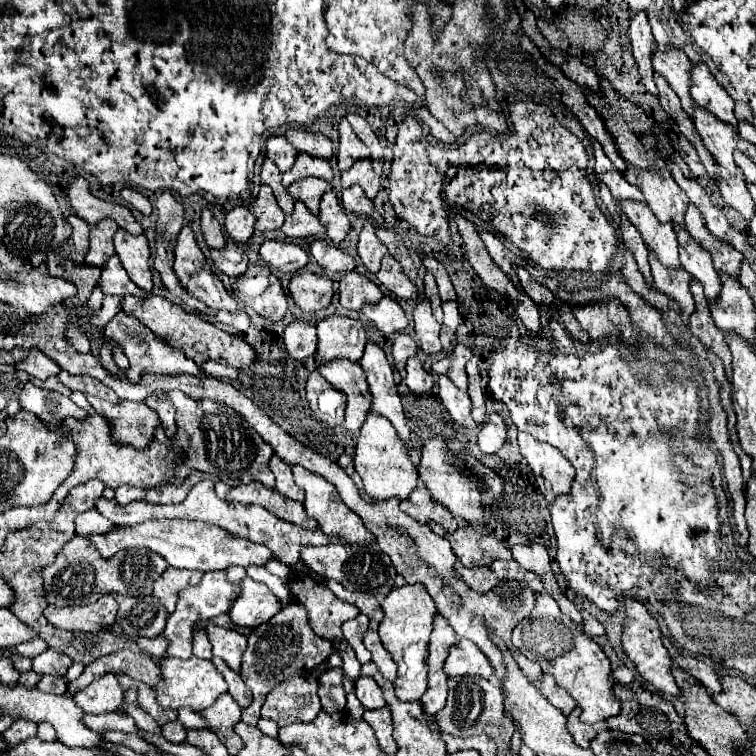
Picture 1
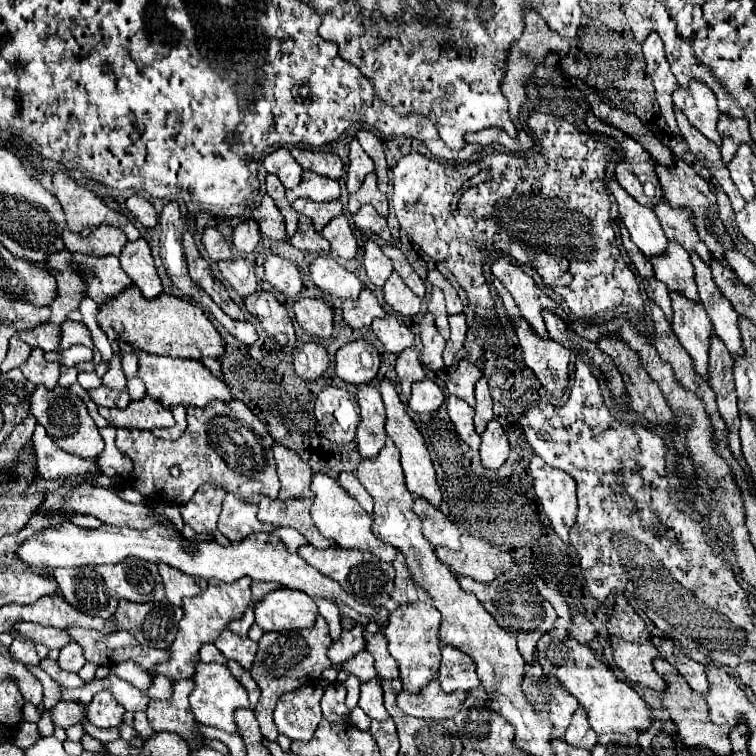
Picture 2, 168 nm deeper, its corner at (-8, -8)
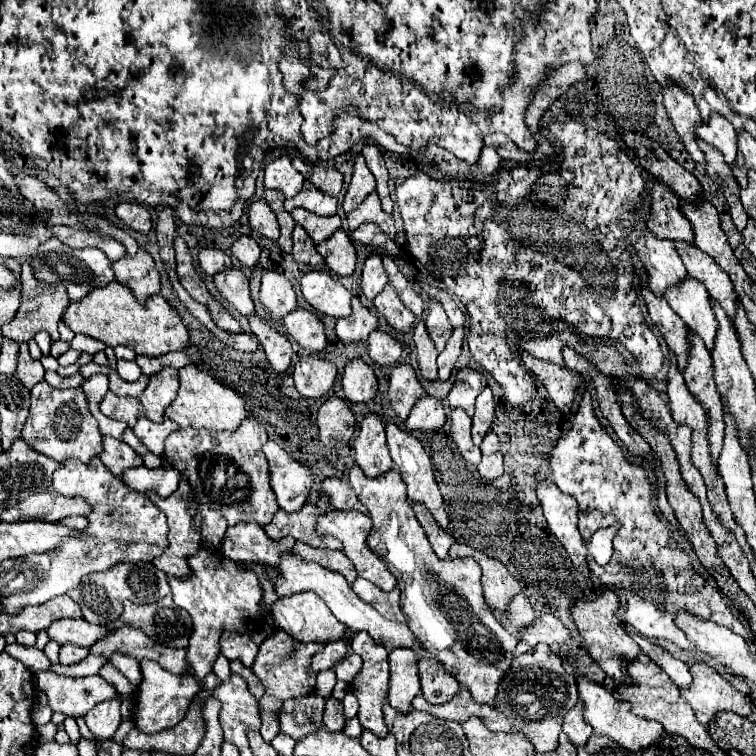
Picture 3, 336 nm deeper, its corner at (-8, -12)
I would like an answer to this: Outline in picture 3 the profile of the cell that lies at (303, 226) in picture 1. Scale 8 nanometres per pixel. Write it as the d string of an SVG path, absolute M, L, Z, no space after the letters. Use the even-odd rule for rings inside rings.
M296 226L292 232L292 256L296 262L302 264L312 264L312 266L322 266L324 258L316 252L316 244L312 244L312 238L308 236L308 232L304 232L304 228Z

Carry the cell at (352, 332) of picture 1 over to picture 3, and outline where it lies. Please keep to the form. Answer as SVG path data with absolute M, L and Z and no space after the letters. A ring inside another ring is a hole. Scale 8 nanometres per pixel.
M354 358L346 364L342 374L342 386L350 402L368 402L378 392L376 374L362 358Z

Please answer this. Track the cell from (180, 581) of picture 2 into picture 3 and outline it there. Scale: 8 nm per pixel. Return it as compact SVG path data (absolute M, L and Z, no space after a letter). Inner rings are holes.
M180 480L180 488L168 496L168 498L160 498L158 494L154 492L146 492L150 496L150 500L166 514L168 518L168 526L170 526L170 532L168 532L168 548L164 550L162 556L154 558L152 564L156 564L156 568L160 568L162 572L166 574L172 574L172 576L192 576L192 568L188 564L188 556L194 556L198 550L200 550L200 544L202 544L202 536L200 536L200 518L196 516L196 502L194 502L194 494L188 486L186 480Z

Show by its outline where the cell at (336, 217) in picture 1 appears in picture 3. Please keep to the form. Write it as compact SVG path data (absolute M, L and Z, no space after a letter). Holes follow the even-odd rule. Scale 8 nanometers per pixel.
M338 228L328 240L320 242L316 250L324 256L328 268L338 276L348 276L354 272L356 266L356 250L352 246L350 236Z

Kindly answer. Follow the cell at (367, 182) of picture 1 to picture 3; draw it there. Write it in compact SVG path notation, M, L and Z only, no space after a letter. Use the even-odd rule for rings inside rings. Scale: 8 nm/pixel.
M376 192L368 194L364 198L364 202L354 208L350 214L346 214L346 222L350 226L350 230L356 230L360 224L364 222L374 222L378 224L390 238L396 236L396 228L394 228L394 220L390 214L386 214L382 208L380 208L380 198Z

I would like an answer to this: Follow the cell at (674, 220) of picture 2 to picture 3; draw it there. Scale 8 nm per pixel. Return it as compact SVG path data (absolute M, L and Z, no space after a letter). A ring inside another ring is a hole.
M674 242L676 252L680 254L684 266L688 268L688 274L700 282L704 282L708 294L720 302L720 306L726 310L728 318L734 316L734 304L736 304L736 292L732 288L732 282L728 280L728 274L700 248L694 244Z

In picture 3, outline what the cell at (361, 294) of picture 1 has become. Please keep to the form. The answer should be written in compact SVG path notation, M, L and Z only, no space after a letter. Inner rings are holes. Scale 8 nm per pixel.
M358 296L352 298L352 314L348 318L338 318L336 338L342 342L362 342L372 330L378 328L378 318L372 314Z

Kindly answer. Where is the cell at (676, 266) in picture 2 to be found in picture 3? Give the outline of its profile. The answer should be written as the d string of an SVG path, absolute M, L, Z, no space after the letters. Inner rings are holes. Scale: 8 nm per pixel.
M686 276L676 288L668 288L664 298L668 300L670 308L686 322L686 326L704 340L708 350L712 350L718 324L710 308L708 290L698 280L690 280L690 276Z

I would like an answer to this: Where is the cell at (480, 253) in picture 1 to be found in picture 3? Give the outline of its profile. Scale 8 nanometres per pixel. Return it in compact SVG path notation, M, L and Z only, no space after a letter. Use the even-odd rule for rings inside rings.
M520 350L520 358L522 358L526 370L544 384L544 388L548 390L548 396L554 402L554 406L560 408L560 412L568 414L572 404L574 404L580 374L572 372L568 368L560 368L552 362L532 358L530 352L526 352L526 350Z

